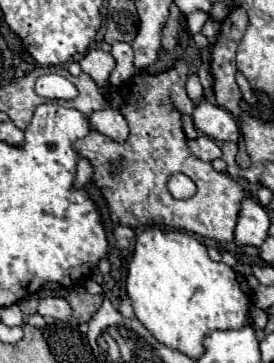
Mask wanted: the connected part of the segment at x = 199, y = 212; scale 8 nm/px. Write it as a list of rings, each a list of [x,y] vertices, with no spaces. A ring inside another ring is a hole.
[[[177,59],[175,65],[163,73],[137,73],[125,85],[117,87],[117,93],[125,97],[119,109],[129,123],[127,141],[117,143],[93,129],[93,135],[75,141],[73,149],[77,149],[81,159],[87,159],[93,165],[91,183],[99,187],[107,201],[113,223],[129,225],[133,229],[143,225],[185,229],[217,243],[229,243],[233,241],[239,203],[245,197],[245,191],[231,177],[215,171],[211,163],[189,153],[181,117],[193,115],[195,103],[185,91],[187,77],[189,65],[183,59]],[[173,173],[191,177],[197,185],[197,195],[185,201],[173,199],[167,191],[167,177]]]

